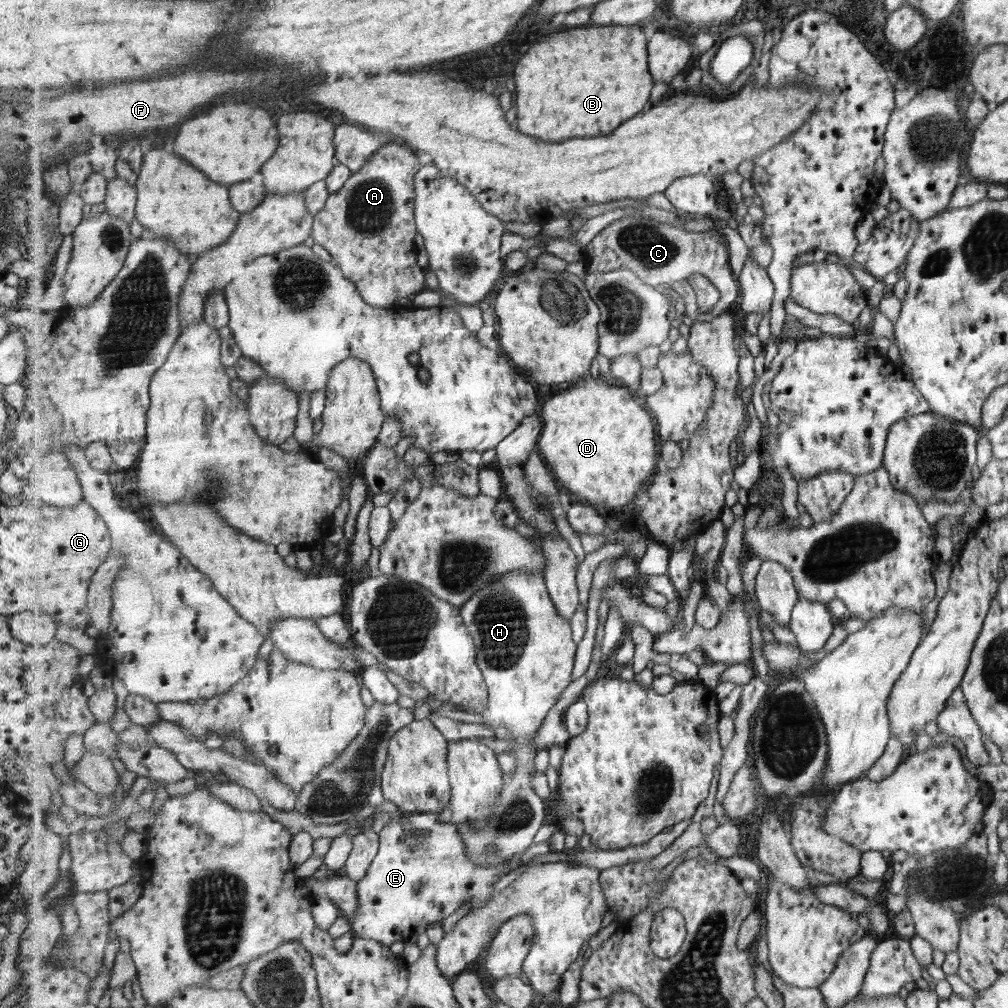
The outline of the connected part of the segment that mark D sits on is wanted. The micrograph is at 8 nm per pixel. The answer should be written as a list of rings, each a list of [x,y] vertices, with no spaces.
[[[593,374],[589,380],[583,380],[577,386],[541,403],[539,414],[543,416],[545,430],[542,430],[537,448],[553,479],[563,484],[557,484],[560,490],[571,490],[573,494],[587,500],[584,504],[602,504],[617,508],[633,502],[645,482],[656,474],[657,454],[660,454],[655,430],[656,420],[653,420],[649,409],[645,410],[641,404],[635,402],[633,393],[629,387],[617,382],[604,382]]]

